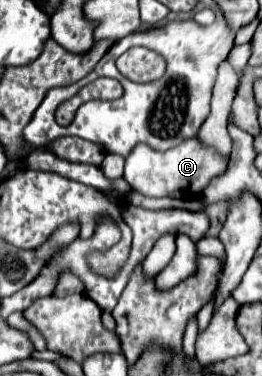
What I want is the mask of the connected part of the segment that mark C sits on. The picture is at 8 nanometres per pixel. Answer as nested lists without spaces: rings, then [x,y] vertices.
[[[198,137],[186,139],[184,143],[168,151],[152,151],[152,147],[148,147],[146,143],[138,143],[136,151],[132,151],[132,155],[128,155],[124,163],[124,179],[134,191],[146,197],[194,199],[214,177],[220,177],[226,167],[228,159],[224,159],[224,155],[218,155],[218,151],[212,151],[212,147],[204,147]]]

